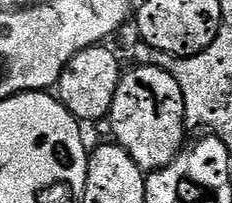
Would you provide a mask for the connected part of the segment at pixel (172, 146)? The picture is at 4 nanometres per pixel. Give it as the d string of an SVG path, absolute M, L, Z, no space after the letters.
M150 64L133 66L130 72L128 69L122 75L115 90L115 102L111 102L108 124L113 131L112 139L127 150L131 158L135 158L142 172L148 174L167 167L187 144L185 103L179 82L175 82L175 78L171 78L171 74L162 68Z

